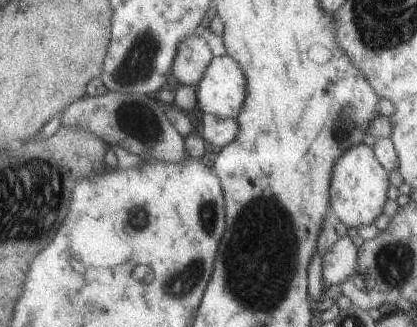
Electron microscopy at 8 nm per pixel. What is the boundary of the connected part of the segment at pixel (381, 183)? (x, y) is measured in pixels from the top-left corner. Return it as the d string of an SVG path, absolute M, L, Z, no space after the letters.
M363 143L352 145L332 167L329 207L347 228L372 225L384 213L389 187L388 171L376 159L374 150Z

